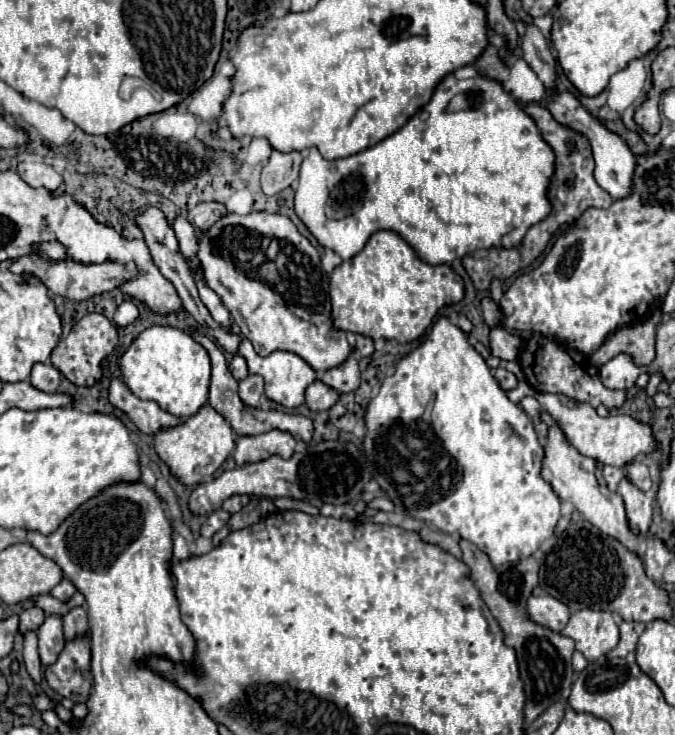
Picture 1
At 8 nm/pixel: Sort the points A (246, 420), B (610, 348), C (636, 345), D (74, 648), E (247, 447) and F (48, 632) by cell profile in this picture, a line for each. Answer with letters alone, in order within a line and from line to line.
A
B C
D
E
F

